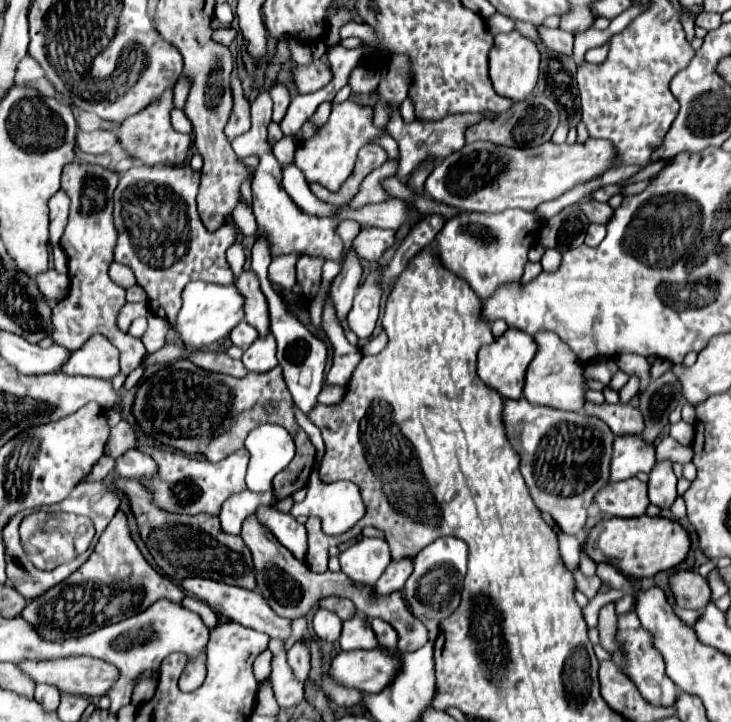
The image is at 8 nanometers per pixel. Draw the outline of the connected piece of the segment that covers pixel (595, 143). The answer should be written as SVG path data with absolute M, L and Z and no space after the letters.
M589 138L585 144L543 144L535 148L507 148L491 142L473 142L459 154L451 154L435 164L423 190L437 202L459 210L495 214L507 208L533 212L539 204L559 198L567 190L583 184L615 166L615 148L611 142Z

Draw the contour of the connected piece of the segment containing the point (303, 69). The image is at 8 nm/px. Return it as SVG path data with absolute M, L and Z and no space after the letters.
M322 41L317 42L317 44L311 44L313 64L309 64L309 66L297 66L293 70L293 78L295 78L299 94L315 92L315 90L323 88L327 82L331 82L331 78L333 78L331 68L325 66L321 61L321 57L325 54L326 50L325 43Z

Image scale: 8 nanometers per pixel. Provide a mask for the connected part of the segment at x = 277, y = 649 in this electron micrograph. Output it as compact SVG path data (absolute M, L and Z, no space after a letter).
M271 638L267 648L273 652L273 662L271 662L273 670L271 670L269 678L271 678L273 692L275 692L279 706L299 704L303 700L303 682L295 678L291 666L287 664L283 642L277 638Z

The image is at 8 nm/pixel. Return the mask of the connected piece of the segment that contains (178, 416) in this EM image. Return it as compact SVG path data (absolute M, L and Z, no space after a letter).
M177 360L145 378L137 390L133 416L137 424L157 438L161 444L183 450L187 454L203 454L211 462L219 462L243 448L243 442L251 428L259 424L279 424L291 432L297 454L291 464L273 478L275 500L283 500L307 486L311 468L315 464L315 448L305 430L295 422L293 398L283 382L279 366L269 372L249 372L245 378L233 378L227 374L207 372L195 366L191 360Z

